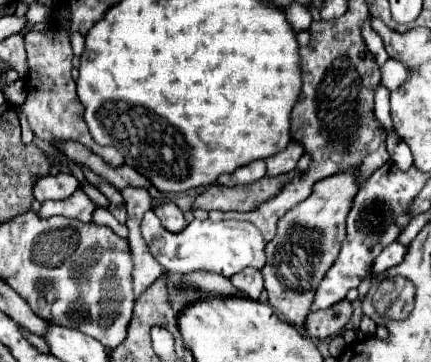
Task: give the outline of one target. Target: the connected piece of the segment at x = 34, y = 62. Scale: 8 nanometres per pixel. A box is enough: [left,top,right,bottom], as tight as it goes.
[22,23,124,167]

